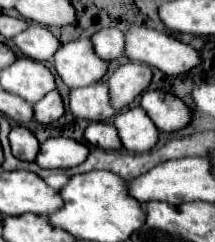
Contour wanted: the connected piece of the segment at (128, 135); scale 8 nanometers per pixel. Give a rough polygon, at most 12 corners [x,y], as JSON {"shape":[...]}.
{"shape":[[143,107],[117,113],[113,125],[123,147],[145,153],[159,129]]}

